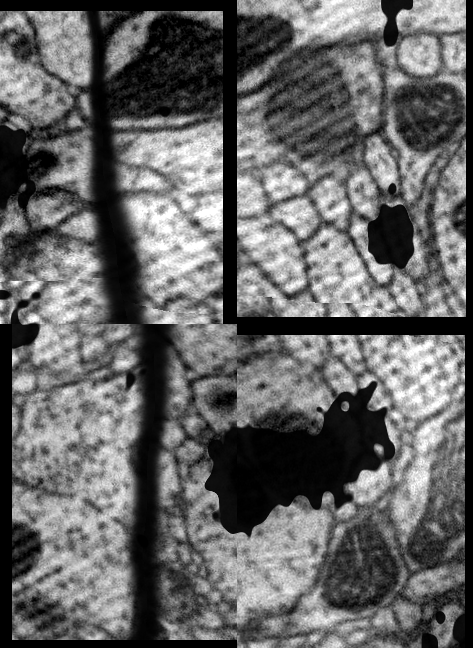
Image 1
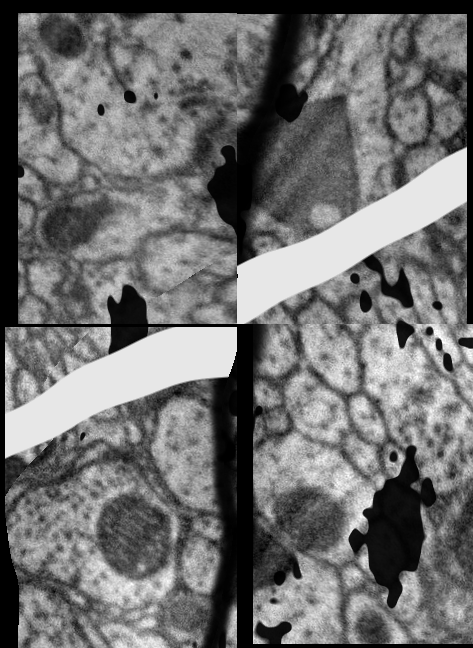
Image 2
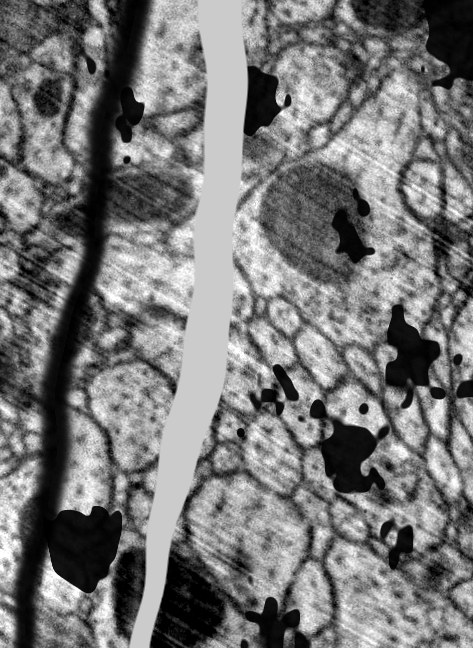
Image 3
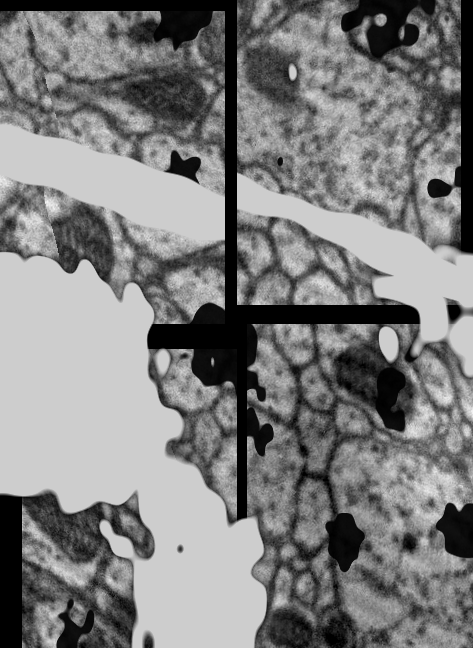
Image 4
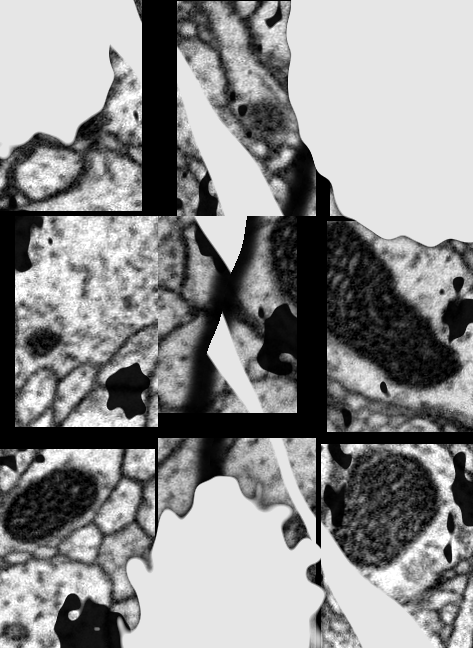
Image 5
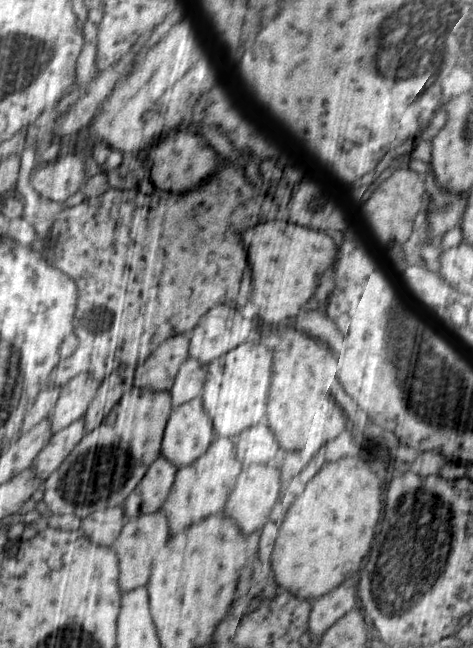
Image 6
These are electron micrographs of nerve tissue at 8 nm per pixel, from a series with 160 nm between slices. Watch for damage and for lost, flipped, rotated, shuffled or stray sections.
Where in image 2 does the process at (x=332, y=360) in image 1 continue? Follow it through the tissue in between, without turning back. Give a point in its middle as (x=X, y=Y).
(x=364, y=456)

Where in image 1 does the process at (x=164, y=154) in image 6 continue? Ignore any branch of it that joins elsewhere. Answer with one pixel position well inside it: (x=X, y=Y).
(x=418, y=55)

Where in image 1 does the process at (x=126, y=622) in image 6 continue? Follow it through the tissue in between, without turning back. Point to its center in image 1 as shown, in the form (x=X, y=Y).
(x=369, y=480)

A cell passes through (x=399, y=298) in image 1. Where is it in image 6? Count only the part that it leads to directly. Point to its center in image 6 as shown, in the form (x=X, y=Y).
(x=6, y=500)

